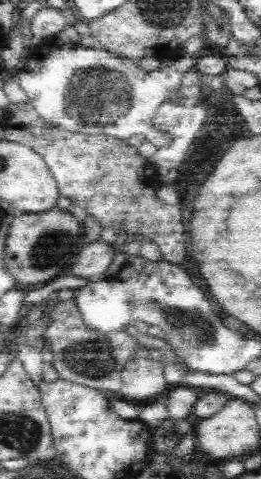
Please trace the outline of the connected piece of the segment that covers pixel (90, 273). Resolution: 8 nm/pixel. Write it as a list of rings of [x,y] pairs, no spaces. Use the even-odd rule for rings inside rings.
[[[101,239],[86,244],[76,255],[76,261],[71,265],[68,275],[92,281],[105,279],[104,271],[108,269],[112,255],[114,248],[110,248]]]

